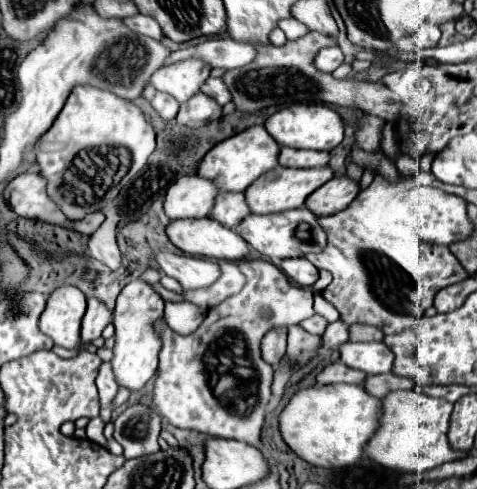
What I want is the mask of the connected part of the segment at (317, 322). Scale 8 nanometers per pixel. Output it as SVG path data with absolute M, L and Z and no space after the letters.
M312 315L310 319L304 319L304 321L300 323L300 327L302 327L302 329L306 329L308 333L322 335L322 333L324 333L324 329L326 329L326 321L324 321L324 317L320 317L320 315Z

